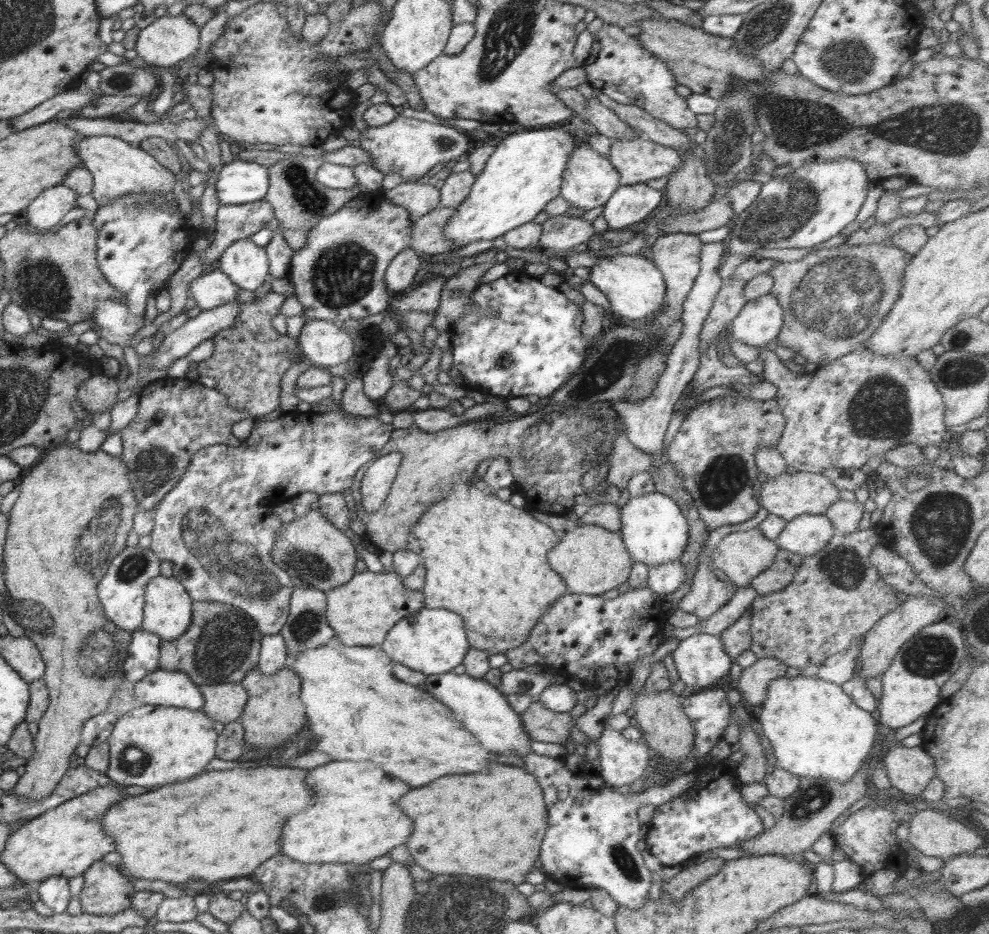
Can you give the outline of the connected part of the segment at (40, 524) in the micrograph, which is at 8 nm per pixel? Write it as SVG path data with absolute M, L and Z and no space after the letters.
M70 444L47 449L42 458L17 481L20 496L8 518L2 564L2 578L10 596L2 595L1 606L25 628L26 636L41 653L46 665L42 679L49 692L48 708L39 720L39 731L33 738L34 754L12 788L13 794L18 797L34 801L48 798L70 768L70 759L81 743L86 719L107 710L116 684L124 674L122 664L128 658L127 644L132 632L120 630L106 618L98 599L98 584L107 574L110 562L127 548L126 539L133 530L134 516L140 508L128 473L128 467L120 457L106 454L102 449L84 452Z

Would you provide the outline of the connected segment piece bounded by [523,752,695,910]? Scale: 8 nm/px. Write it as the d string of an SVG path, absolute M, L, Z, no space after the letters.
M532 752L523 760L524 770L537 778L548 808L548 834L544 836L540 850L540 862L546 876L563 887L603 888L619 905L632 910L645 907L645 902L651 898L648 891L653 883L652 872L644 864L641 850L636 847L646 831L639 821L638 807L641 804L657 807L670 802L674 796L680 796L679 794L695 783L693 772L683 773L667 784L646 787L644 793L622 795L607 785L600 774L587 770L571 772L565 765L565 759L545 757Z

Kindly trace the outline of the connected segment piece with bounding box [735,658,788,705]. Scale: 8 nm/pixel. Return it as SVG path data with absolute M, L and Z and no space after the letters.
M758 658L752 666L744 668L735 687L750 704L762 704L766 698L768 683L783 677L787 666L774 658Z

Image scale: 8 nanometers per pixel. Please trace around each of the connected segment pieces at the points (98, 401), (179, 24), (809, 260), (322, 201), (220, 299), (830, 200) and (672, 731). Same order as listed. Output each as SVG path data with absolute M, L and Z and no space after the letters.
M94 374L77 385L77 399L87 411L112 410L122 389L116 377Z
M167 14L139 32L135 51L148 65L160 68L187 60L199 47L199 28L182 14Z
M886 242L878 244L857 244L856 246L850 246L849 244L840 245L838 247L822 248L818 251L811 252L798 261L781 262L771 268L768 273L773 279L773 287L770 294L781 304L783 308L783 326L777 336L774 344L780 344L782 346L791 348L800 356L804 356L807 362L814 362L819 364L822 360L831 361L841 356L850 354L852 351L861 350L861 343L865 340L869 340L872 333L882 325L882 320L890 312L890 309L894 306L894 303L898 300L903 287L903 276L905 275L905 268L910 264L910 261L914 256L909 255L905 250L898 248L897 246L886 244Z
M310 145L304 147L300 152L286 155L274 164L266 166L270 186L265 199L273 208L275 222L281 222L286 229L301 228L310 232L311 228L322 217L330 216L334 211L342 208L346 202L361 195L359 186L344 190L332 189L322 185L316 179L316 172L322 163L321 148Z
M213 269L192 281L187 294L194 298L201 310L210 310L234 302L240 287L234 284L220 269Z
M838 159L826 162L806 163L800 168L778 167L772 173L772 180L763 184L760 195L754 202L736 214L729 222L730 253L738 256L753 256L758 248L808 248L820 244L832 236L839 234L850 222L854 222L859 210L864 204L872 185L864 172L861 162L854 159Z
M672 689L649 693L638 693L635 696L631 718L635 725L643 733L642 740L652 751L653 755L671 760L672 762L685 759L689 752L693 750L695 741L695 730L690 723L688 715L683 711L680 696L676 695Z

